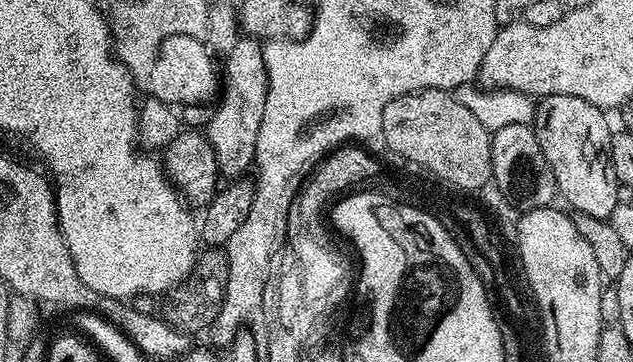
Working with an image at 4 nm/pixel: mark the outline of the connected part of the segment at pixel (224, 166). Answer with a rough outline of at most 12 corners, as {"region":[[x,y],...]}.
{"region":[[239,36],[204,125],[219,174],[251,172],[268,99],[263,42]]}

